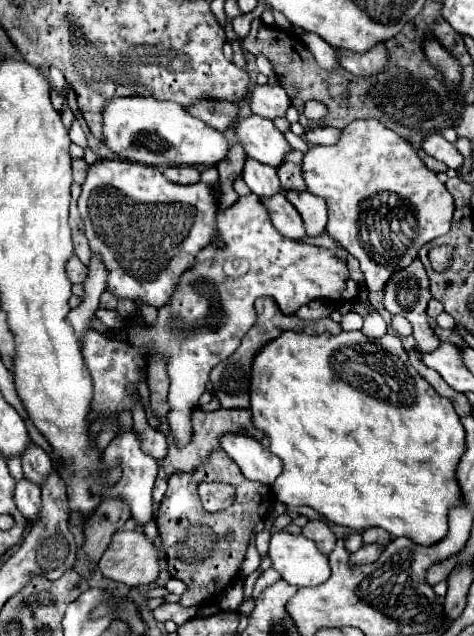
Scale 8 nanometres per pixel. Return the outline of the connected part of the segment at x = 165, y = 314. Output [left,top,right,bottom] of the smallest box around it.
[82,195,358,445]

